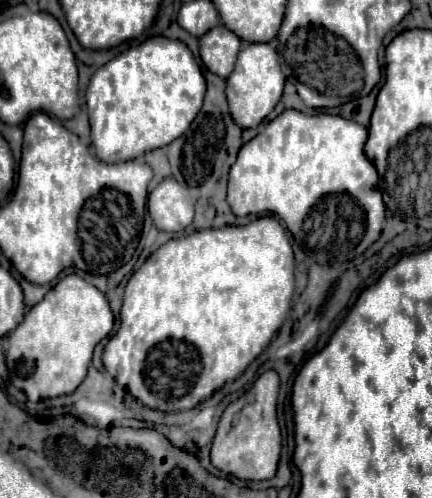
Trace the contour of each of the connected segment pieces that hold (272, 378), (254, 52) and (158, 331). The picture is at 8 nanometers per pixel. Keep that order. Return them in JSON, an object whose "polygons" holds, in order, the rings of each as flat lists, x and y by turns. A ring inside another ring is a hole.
{"polygons":[[[268,370,254,382,248,394,224,410,212,444,212,464,218,470,234,474,240,480,268,480,276,474,280,458,280,428,276,422,278,386,278,374],[256,400,260,400,260,416,256,412]],[[246,44,238,52,236,68,226,80,226,98,230,114,240,128,256,128,278,104,284,90,284,76,280,70,278,54,268,44]],[[262,216,246,226,198,230,184,238,172,238,128,280,120,310,120,327,111,335,102,354,104,368,148,408,162,412,190,410,210,398,224,382,242,374,268,346,290,310,292,294,292,246,284,228,272,216]]]}

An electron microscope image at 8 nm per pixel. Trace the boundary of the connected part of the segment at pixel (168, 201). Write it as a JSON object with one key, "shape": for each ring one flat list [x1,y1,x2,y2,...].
{"shape":[[170,176,148,194,148,212,158,230,180,232,190,226,194,204,188,188]]}

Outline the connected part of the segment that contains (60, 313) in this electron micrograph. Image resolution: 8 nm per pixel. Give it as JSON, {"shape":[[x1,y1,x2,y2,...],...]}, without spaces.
{"shape":[[68,274,44,296,42,302,32,306,28,314,24,316,22,324,14,328,14,332,8,334,8,350,6,350,6,366,10,372,10,382,24,390,28,400,40,400,40,398,56,398,64,394,72,394,80,382,88,374,88,366,92,360,94,346,106,338,114,328,114,314,108,306,106,296,86,280,82,280,78,274]]}

